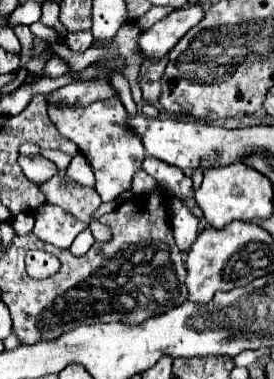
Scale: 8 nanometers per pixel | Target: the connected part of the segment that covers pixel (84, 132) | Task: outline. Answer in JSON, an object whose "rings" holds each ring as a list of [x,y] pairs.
{"rings":[[[119,97],[107,99],[107,101],[95,101],[87,107],[77,105],[65,105],[65,103],[47,103],[47,113],[51,121],[57,125],[63,137],[77,143],[79,149],[83,149],[83,155],[89,159],[93,173],[95,173],[95,189],[103,203],[115,201],[121,193],[125,193],[131,185],[133,175],[141,169],[145,151],[141,151],[141,143],[133,139],[133,135],[125,135],[121,127],[117,127],[117,121],[125,119],[125,107],[119,101]]]}

